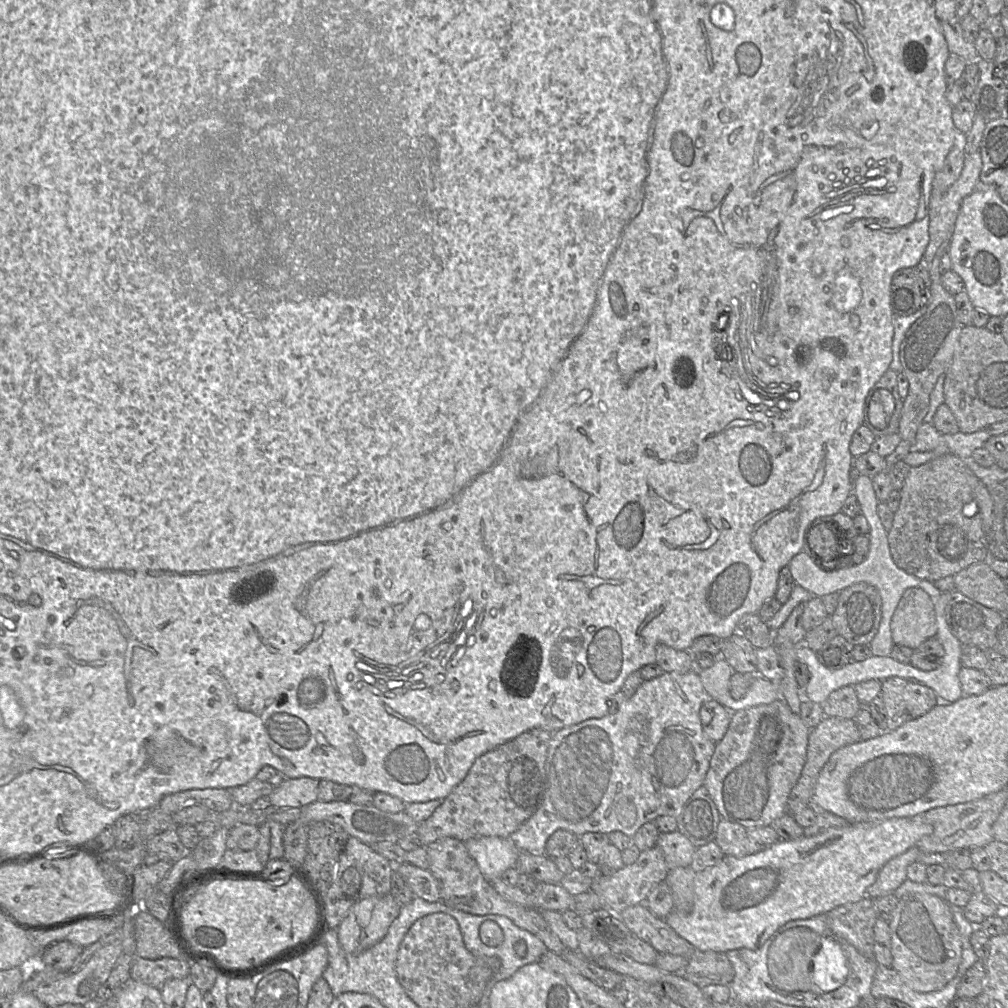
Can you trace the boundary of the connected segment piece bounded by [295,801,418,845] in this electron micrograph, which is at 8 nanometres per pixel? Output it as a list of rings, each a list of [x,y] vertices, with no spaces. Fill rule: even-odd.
[[[315,801],[300,807],[300,810],[300,817],[295,822],[310,824],[318,821],[329,821],[342,827],[349,836],[358,838],[367,845],[373,845],[383,841],[397,843],[402,837],[414,835],[418,829],[418,823],[405,812],[385,812],[372,804],[359,805],[345,801]]]

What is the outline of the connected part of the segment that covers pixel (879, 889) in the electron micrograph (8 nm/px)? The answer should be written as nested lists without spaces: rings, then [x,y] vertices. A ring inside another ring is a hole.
[[[916,846],[892,858],[879,871],[876,881],[867,889],[866,897],[872,899],[894,893],[907,878],[907,868],[920,861],[926,866],[945,865],[943,853],[923,853]]]

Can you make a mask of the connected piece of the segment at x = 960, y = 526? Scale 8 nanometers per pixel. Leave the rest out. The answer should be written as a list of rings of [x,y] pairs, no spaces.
[[[948,453],[917,467],[911,467],[900,489],[900,503],[894,512],[891,529],[887,532],[888,544],[894,563],[908,574],[935,582],[954,576],[973,563],[987,562],[990,558],[983,530],[981,512],[969,484],[966,461]]]

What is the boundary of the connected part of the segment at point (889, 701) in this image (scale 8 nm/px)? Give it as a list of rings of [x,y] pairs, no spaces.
[[[891,677],[881,682],[880,695],[887,714],[885,730],[895,730],[924,715],[940,702],[933,689],[917,681]]]

